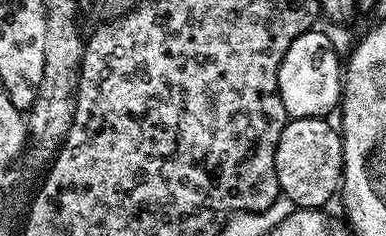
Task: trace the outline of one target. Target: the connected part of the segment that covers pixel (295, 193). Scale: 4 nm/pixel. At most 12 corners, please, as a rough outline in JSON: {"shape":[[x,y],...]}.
{"shape":[[290,119],[276,145],[282,195],[322,209],[340,191],[340,131]]}

